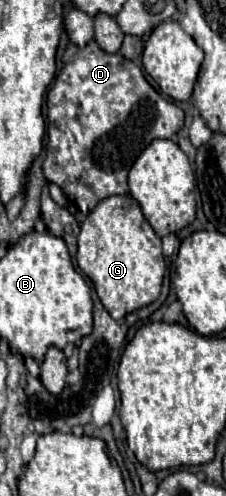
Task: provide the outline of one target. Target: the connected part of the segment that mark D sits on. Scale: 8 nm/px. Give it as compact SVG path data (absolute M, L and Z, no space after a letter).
M90 40L84 48L70 44L62 62L64 66L46 96L48 142L42 170L46 180L58 184L66 198L84 216L88 216L100 200L116 194L128 194L128 170L134 160L152 140L172 138L184 126L184 112L174 102L160 96L146 82L142 70L134 62L126 60L122 54L102 52L94 40Z

